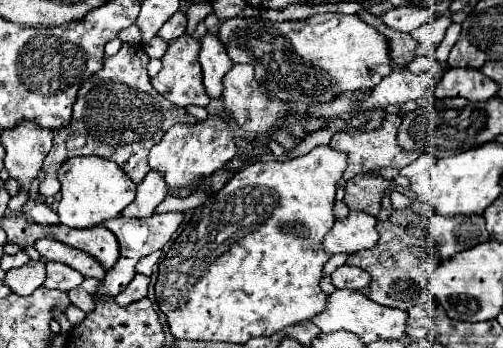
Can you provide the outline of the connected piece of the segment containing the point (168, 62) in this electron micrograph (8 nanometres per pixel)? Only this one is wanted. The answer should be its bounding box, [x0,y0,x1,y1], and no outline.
[151,35,209,107]

